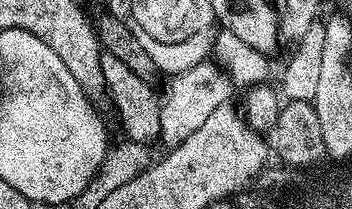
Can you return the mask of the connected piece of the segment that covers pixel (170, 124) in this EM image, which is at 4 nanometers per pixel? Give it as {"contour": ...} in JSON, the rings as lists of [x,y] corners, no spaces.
{"contour":[[[206,61],[199,65],[191,65],[191,69],[183,69],[183,73],[168,76],[165,92],[159,95],[161,105],[161,134],[160,142],[176,145],[191,137],[215,109],[226,106],[235,92],[235,86],[228,77],[228,73],[213,61]]]}

